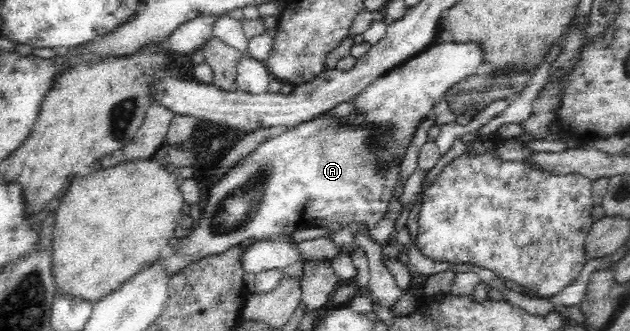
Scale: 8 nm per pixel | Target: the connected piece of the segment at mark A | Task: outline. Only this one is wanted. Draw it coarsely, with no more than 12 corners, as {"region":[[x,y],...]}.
{"region":[[325,113],[214,184],[164,275],[321,221],[369,229],[401,179]]}

